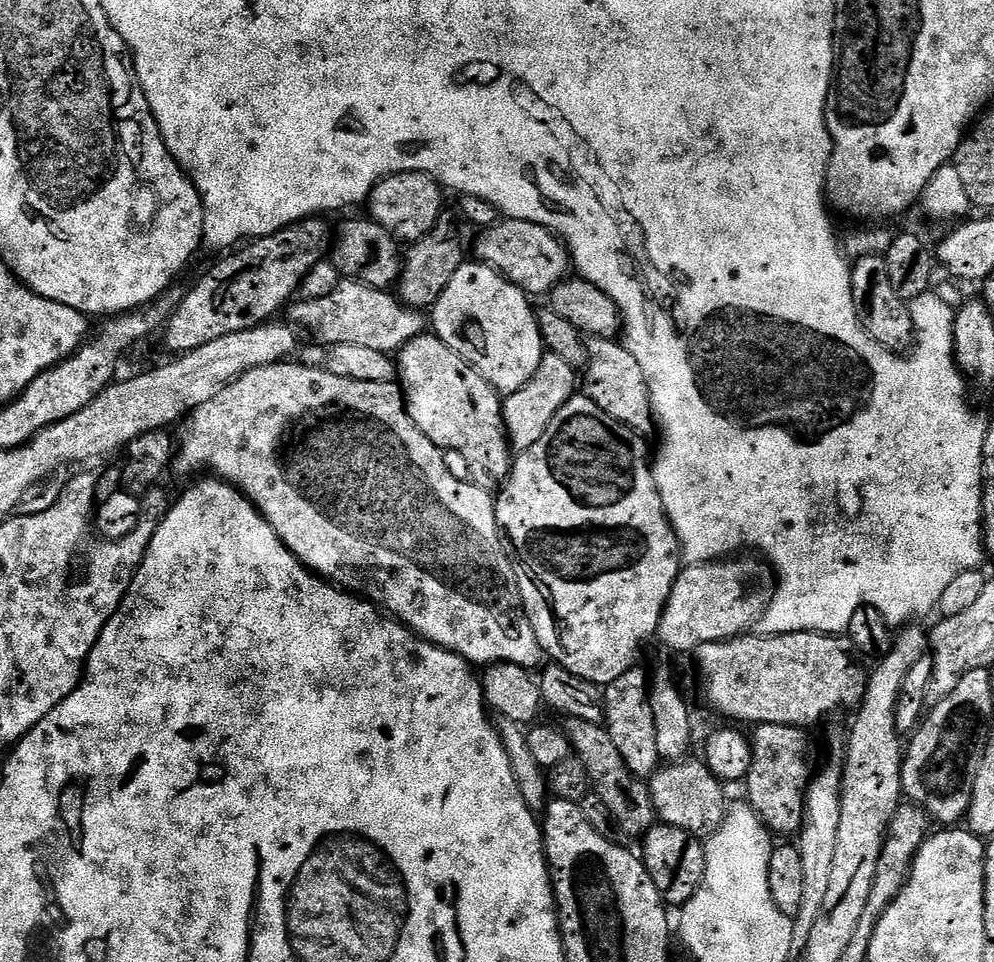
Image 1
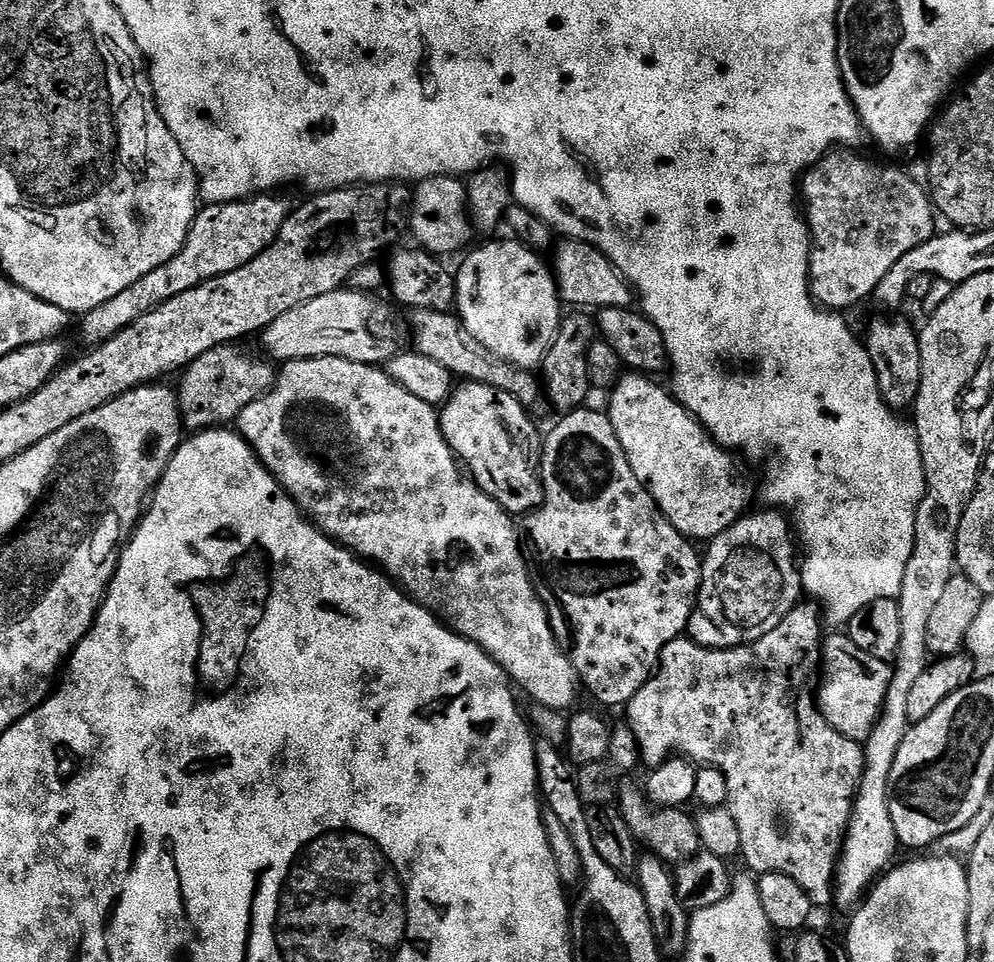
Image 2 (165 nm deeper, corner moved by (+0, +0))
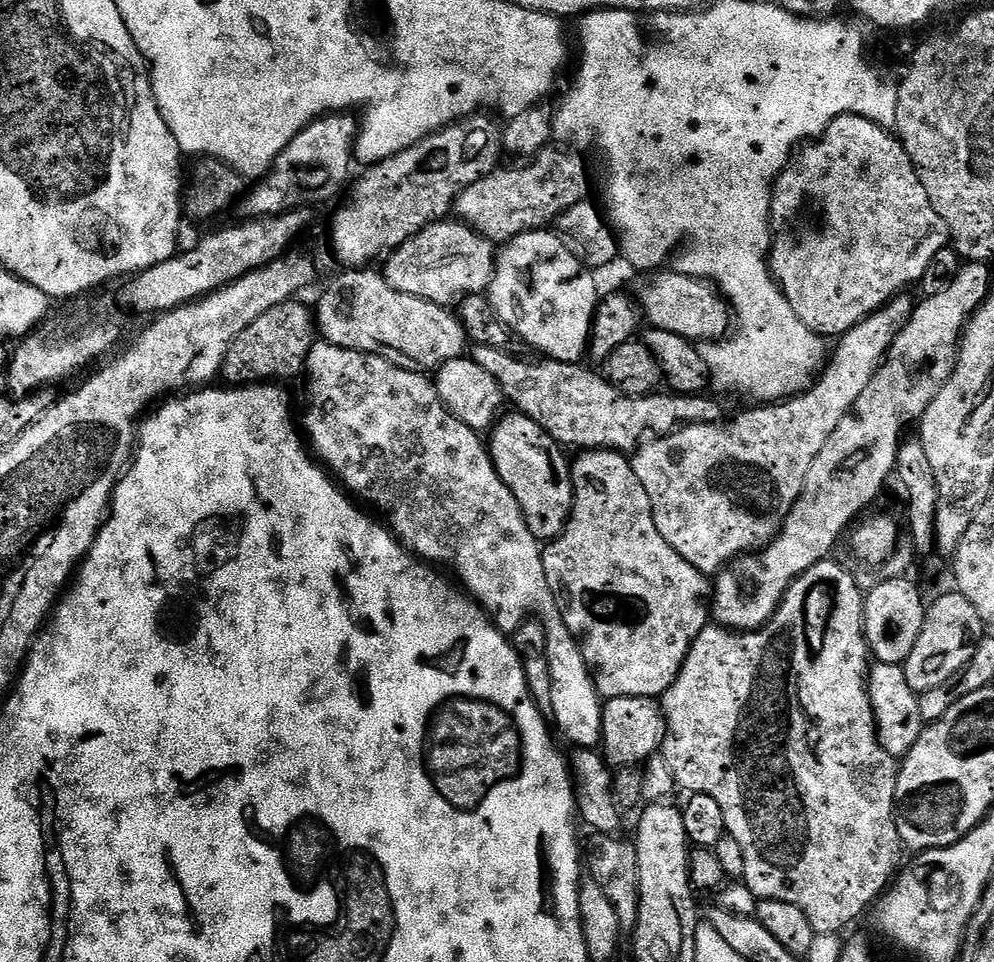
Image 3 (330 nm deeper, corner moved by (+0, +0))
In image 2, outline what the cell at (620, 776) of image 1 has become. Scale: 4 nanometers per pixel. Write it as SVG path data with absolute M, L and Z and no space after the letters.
M621 783L618 797L620 816L630 826L630 830L641 845L644 844L651 855L663 860L669 866L675 866L694 858L702 849L700 847L700 835L696 825L696 817L683 807L666 808L657 806L646 795L645 789L636 784Z

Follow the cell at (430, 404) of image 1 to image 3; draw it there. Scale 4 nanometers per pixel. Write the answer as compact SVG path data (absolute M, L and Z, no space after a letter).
M515 410L509 413L509 416L501 415L492 425L490 429L492 441L489 439L486 447L492 457L493 466L498 470L498 478L502 478L510 494L514 494L526 518L526 526L530 534L534 534L534 538L541 542L554 541L564 533L564 528L572 517L572 466L569 457L564 457L565 449L556 443L553 436L546 434L546 430L538 426L538 422Z

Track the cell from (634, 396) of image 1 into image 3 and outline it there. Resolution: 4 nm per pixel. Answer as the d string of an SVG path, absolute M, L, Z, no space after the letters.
M908 294L897 295L883 308L843 332L835 341L836 353L827 357L818 379L807 390L787 400L752 406L749 412L734 417L729 424L685 424L669 436L649 440L636 449L631 457L632 469L638 474L638 482L646 486L646 494L650 494L654 526L658 526L658 534L662 534L690 566L705 574L715 574L737 556L765 548L780 532L794 502L798 502L802 494L802 486L806 486L806 474L810 474L810 462L814 462L816 450L834 434L834 426L846 418L854 402L858 402L866 386L870 386L870 378L874 378L894 338L904 329L914 307L914 300L904 295Z

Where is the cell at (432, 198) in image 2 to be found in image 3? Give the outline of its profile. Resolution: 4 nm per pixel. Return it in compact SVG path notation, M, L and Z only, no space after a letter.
M549 146L531 160L512 166L516 168L504 167L497 166L486 178L478 178L474 186L466 186L454 205L455 215L473 232L492 241L493 245L503 245L523 232L547 229L563 212L570 210L570 206L581 203L587 197L584 195L588 192L588 168L584 165L583 158L572 152L563 152L560 148Z

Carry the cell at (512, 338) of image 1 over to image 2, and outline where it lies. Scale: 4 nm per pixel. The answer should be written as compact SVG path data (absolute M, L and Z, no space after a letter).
M515 238L507 239L484 242L481 248L473 247L463 257L465 258L464 265L461 266L460 272L455 273L454 308L464 329L490 354L498 357L499 360L510 362L516 368L536 370L543 365L544 355L550 350L556 331L560 328L562 319L560 290L556 287L556 278L551 267L540 257L543 255L539 251L529 248L527 244L521 244Z

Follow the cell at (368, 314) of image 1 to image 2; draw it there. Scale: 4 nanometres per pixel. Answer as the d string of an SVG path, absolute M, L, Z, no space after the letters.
M422 308L413 311L411 316L415 351L426 354L426 358L434 358L434 362L442 362L442 366L446 366L446 370L450 370L453 377L464 382L485 384L497 392L510 394L518 398L523 408L529 410L535 409L535 404L542 400L541 381L537 377L535 380L532 377L535 375L529 369L516 368L510 362L499 360L481 344L476 343L460 323L459 315L452 312L436 312L433 308Z

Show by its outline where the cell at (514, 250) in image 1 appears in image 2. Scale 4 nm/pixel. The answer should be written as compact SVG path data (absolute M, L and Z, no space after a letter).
M564 238L555 245L556 257L550 260L550 267L560 290L560 299L576 310L599 310L601 308L630 308L634 304L634 289L621 276L618 269L592 244Z

